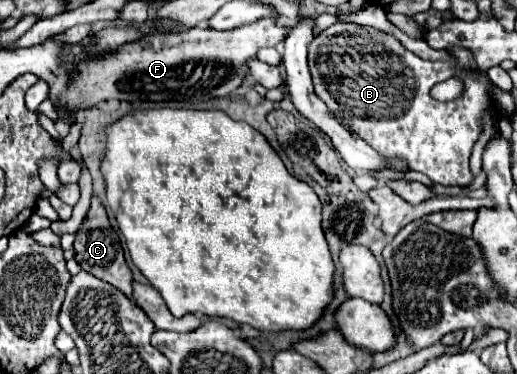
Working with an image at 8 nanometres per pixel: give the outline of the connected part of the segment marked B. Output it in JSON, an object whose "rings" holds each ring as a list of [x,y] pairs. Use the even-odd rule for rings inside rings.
{"rings":[[[334,24],[314,36],[308,48],[308,64],[318,98],[340,122],[354,130],[380,156],[384,156],[386,160],[402,158],[406,160],[410,170],[424,172],[432,182],[438,182],[442,186],[466,186],[472,180],[468,160],[472,146],[480,134],[480,114],[492,104],[492,100],[486,80],[472,80],[462,72],[462,68],[476,68],[470,52],[464,48],[452,48],[450,52],[458,58],[456,66],[448,62],[422,60],[414,52],[406,50],[402,42],[388,32],[358,24]],[[450,76],[458,76],[464,80],[466,90],[462,98],[456,98],[452,102],[434,100],[430,96],[432,86],[448,80]]]}

